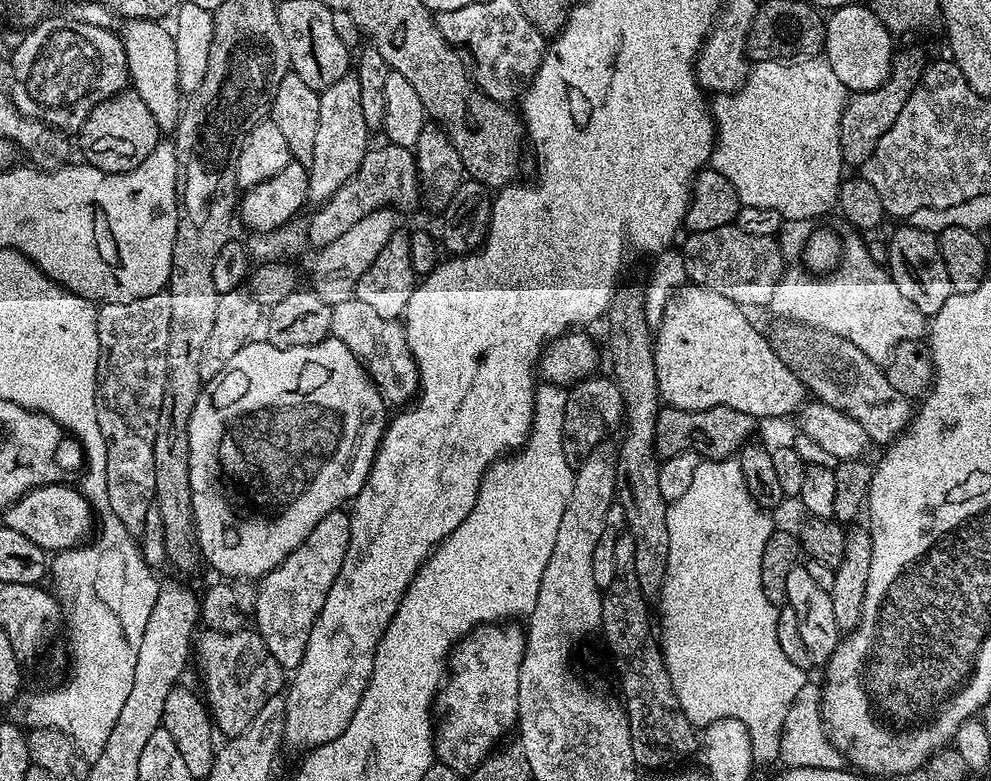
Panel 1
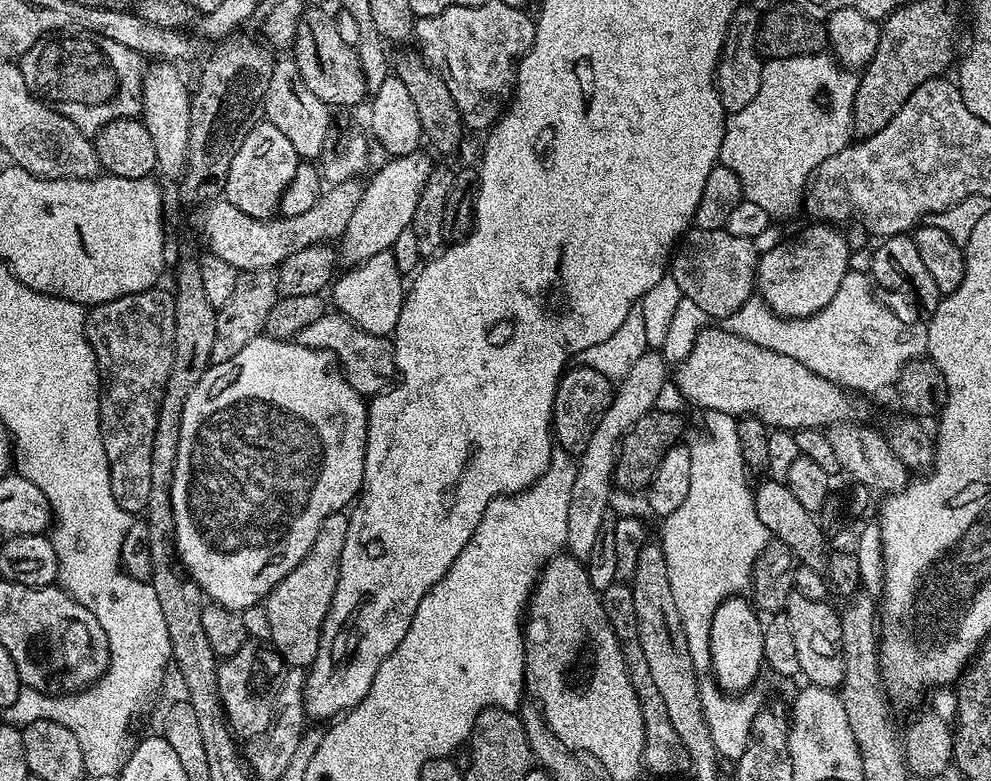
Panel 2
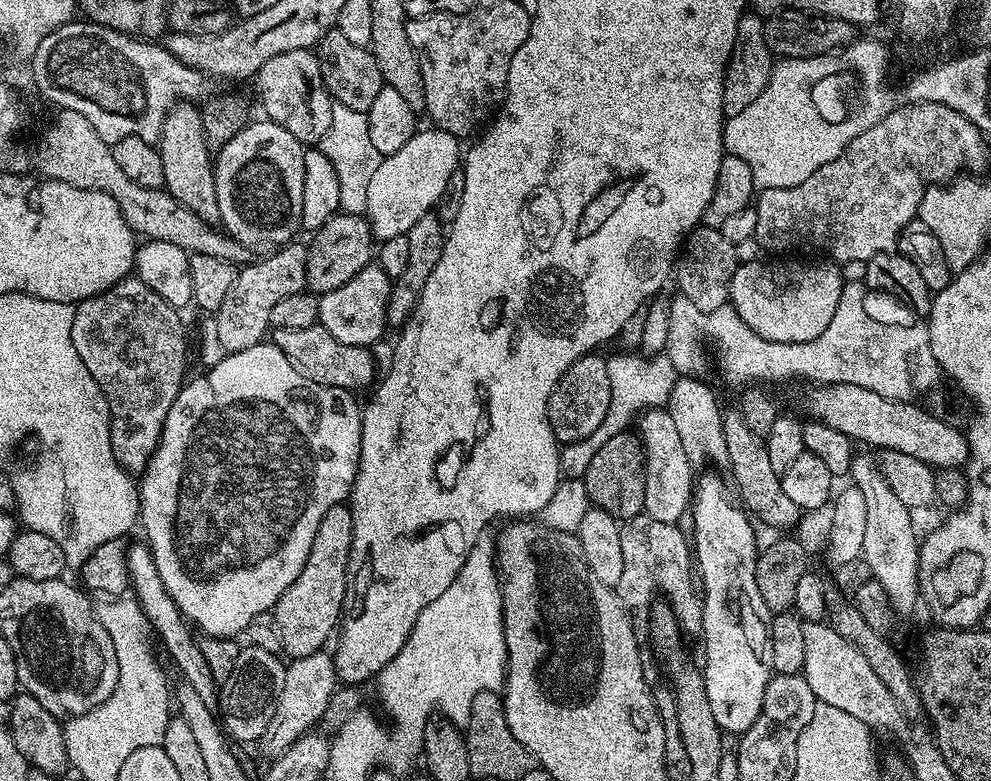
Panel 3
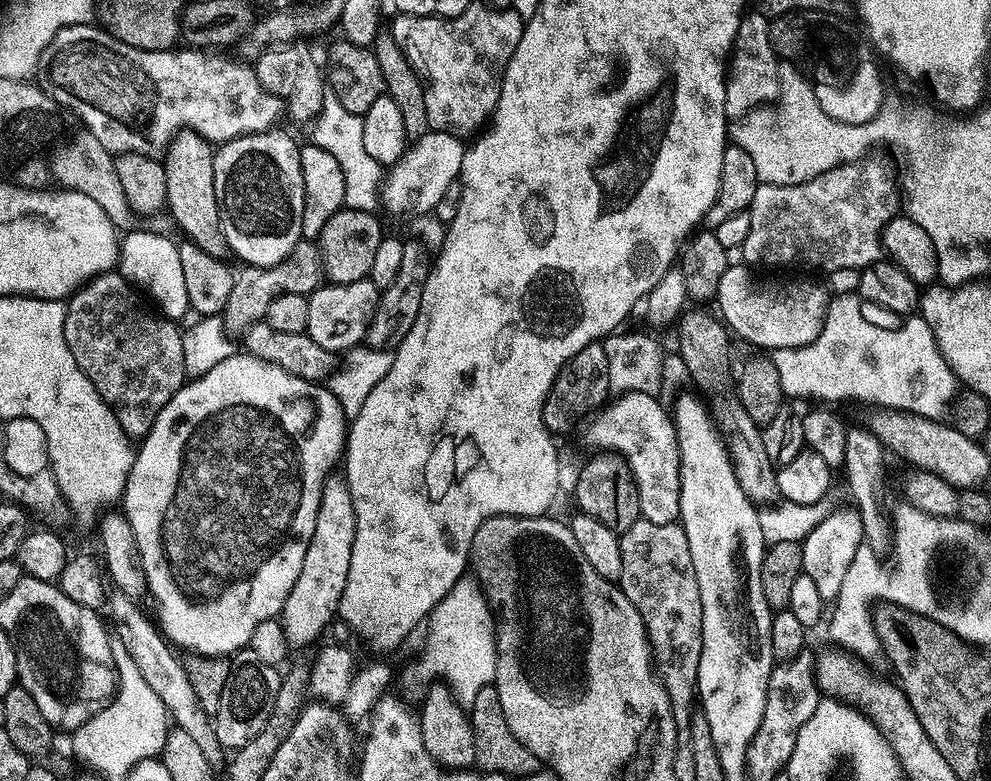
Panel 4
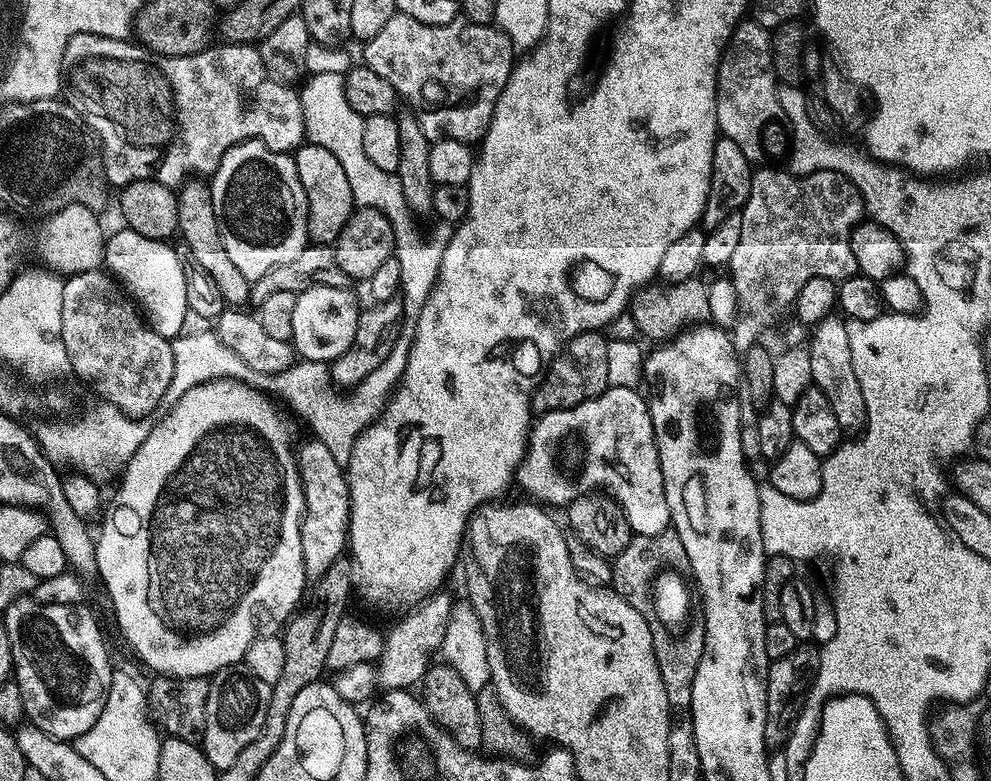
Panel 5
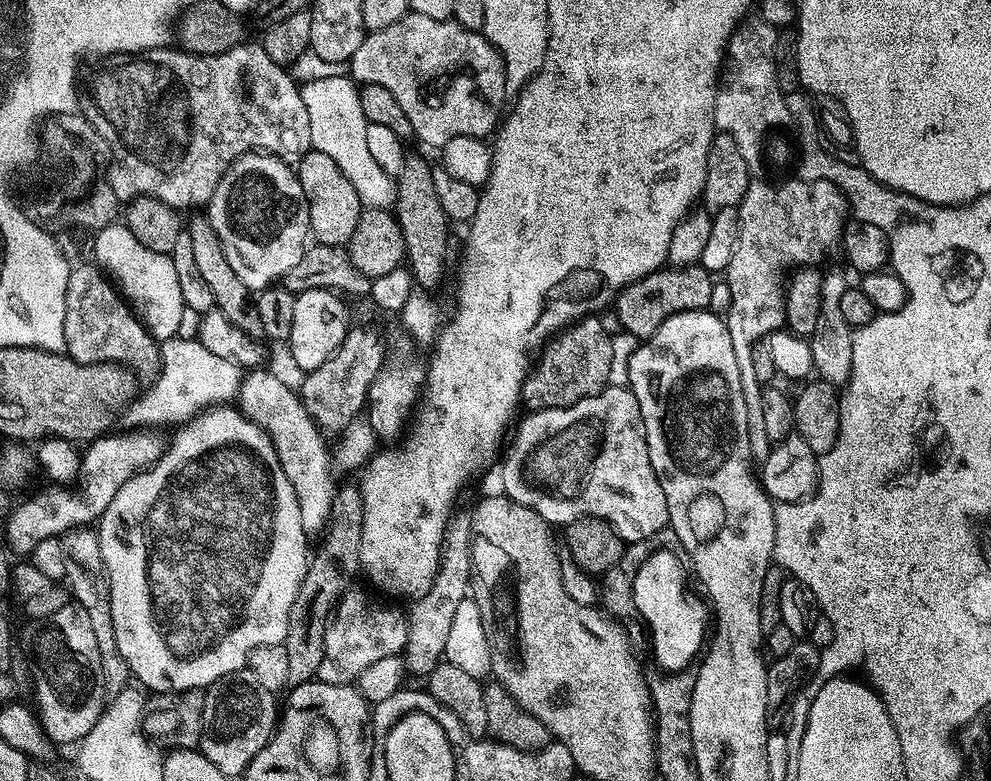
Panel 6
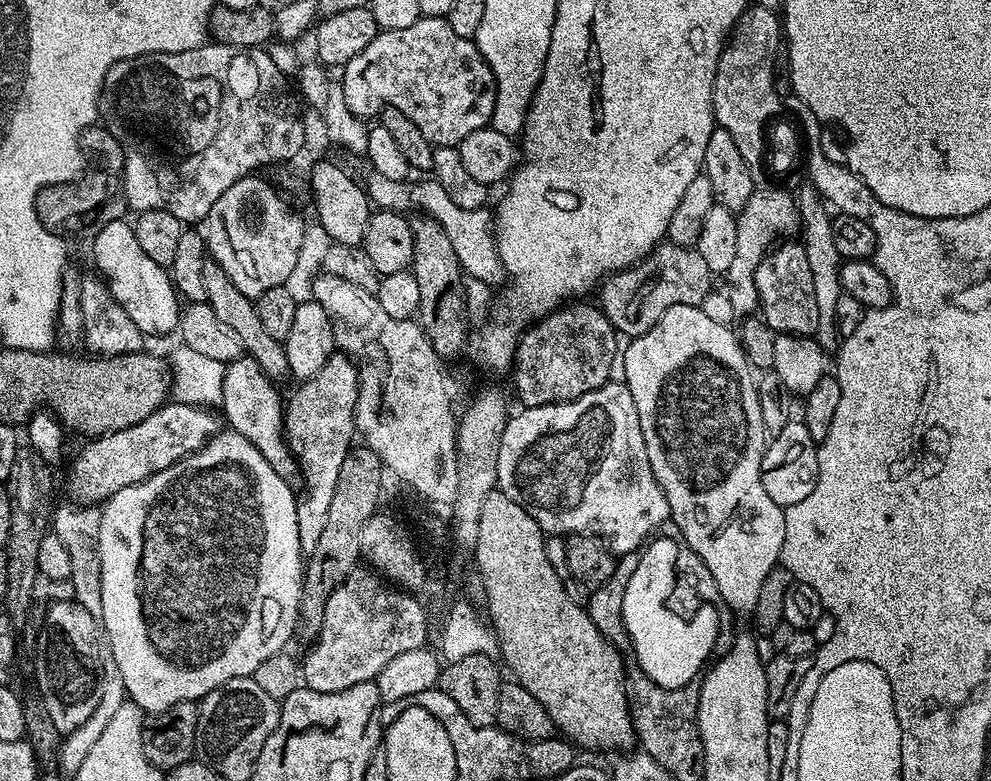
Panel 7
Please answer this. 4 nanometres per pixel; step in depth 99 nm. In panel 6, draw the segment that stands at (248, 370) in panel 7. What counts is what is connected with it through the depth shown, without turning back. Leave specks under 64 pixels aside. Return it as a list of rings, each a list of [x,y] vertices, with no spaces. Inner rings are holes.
[[[267,367],[251,369],[241,379],[238,391],[238,407],[244,413],[247,420],[252,420],[272,440],[274,450],[278,454],[278,462],[290,478],[290,486],[294,486],[294,494],[298,498],[298,510],[302,514],[302,530],[310,538],[316,538],[328,527],[328,520],[331,518],[332,503],[338,491],[338,483],[332,477],[334,475],[333,457],[330,455],[329,441],[324,441],[325,433],[321,431],[315,420],[308,415],[303,402],[301,402],[297,389],[288,384],[280,376],[267,372]]]

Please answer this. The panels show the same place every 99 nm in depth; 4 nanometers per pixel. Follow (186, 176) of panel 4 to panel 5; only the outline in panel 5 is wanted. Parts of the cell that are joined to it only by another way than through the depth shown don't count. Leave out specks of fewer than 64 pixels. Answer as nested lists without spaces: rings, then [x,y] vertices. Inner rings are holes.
[[[192,178],[180,185],[176,192],[176,201],[178,202],[178,236],[186,246],[190,246],[190,254],[198,258],[198,266],[214,278],[218,290],[222,290],[222,298],[225,305],[244,306],[250,300],[250,282],[234,266],[230,254],[226,254],[226,246],[222,242],[220,227],[214,214],[214,202],[212,201],[212,189],[207,183],[204,184],[200,178]]]

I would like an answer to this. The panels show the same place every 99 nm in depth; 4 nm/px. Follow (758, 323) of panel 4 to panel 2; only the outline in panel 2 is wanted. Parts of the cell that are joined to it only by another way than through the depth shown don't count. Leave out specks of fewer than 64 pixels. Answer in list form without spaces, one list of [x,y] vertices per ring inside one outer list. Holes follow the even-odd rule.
[[[814,222],[794,242],[783,242],[774,250],[760,254],[756,266],[756,290],[759,297],[773,309],[778,316],[793,320],[792,318],[809,319],[819,313],[834,298],[841,289],[842,279],[849,272],[849,258],[851,245],[839,233],[840,230],[826,222]]]

